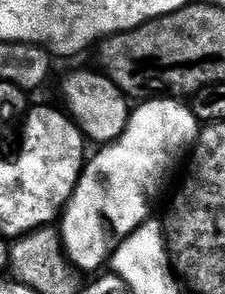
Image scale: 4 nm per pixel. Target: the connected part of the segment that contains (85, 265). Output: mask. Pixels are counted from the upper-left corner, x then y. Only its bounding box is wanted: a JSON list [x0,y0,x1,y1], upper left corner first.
[60,96,202,273]

